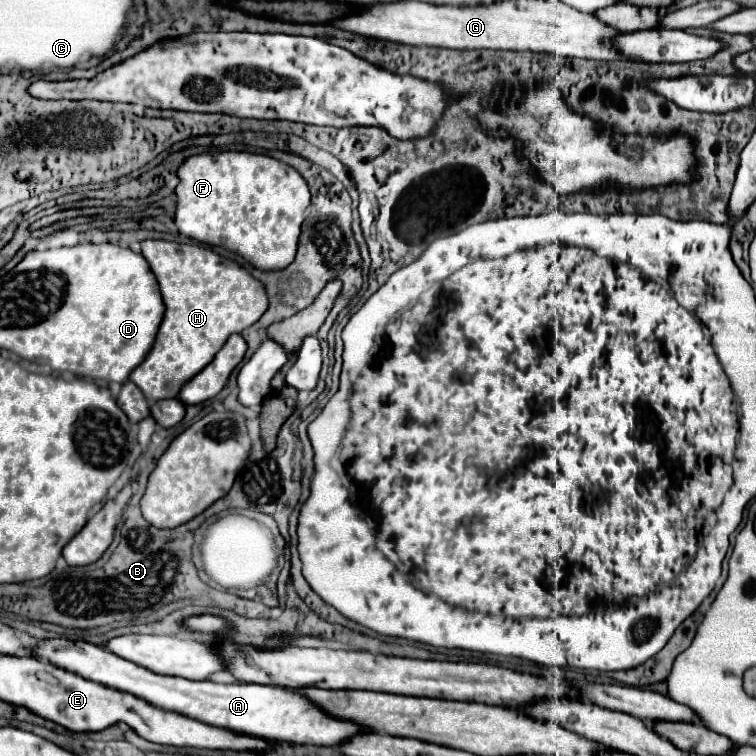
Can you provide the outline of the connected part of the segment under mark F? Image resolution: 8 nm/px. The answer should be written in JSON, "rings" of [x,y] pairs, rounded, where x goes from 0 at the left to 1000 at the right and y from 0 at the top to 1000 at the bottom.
{"rings":[[[294,200],[294,202],[267,202],[246,210],[235,224],[238,245],[233,247],[235,274],[233,274],[233,300],[243,313],[251,313],[280,327],[294,327],[323,340],[331,351],[344,358],[373,358],[389,345],[394,332],[394,316],[399,308],[402,282],[410,271],[410,253],[402,234],[384,218],[323,200]]]}

